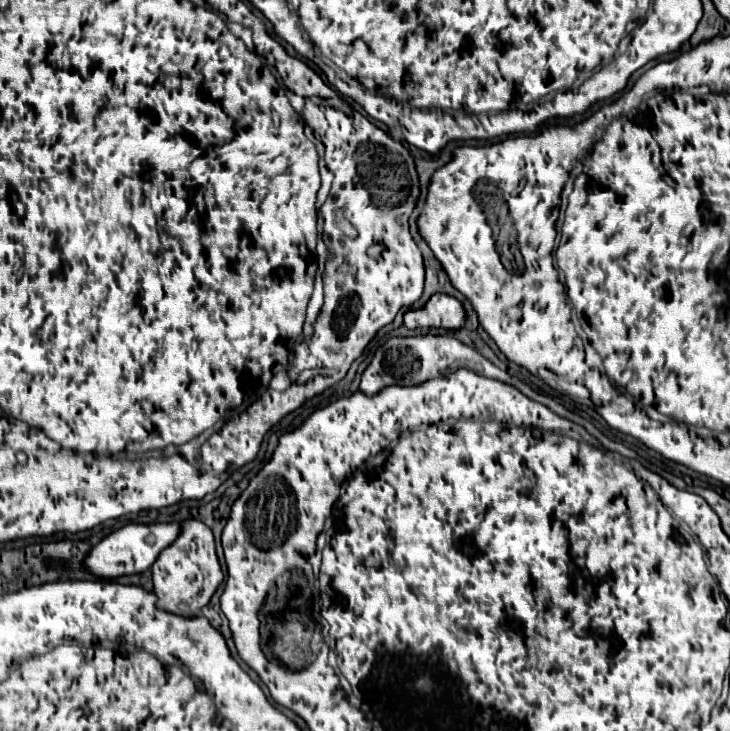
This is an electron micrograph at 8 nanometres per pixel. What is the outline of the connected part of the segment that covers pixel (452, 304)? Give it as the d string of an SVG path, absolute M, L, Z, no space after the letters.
M434 294L422 308L404 314L404 326L416 328L446 328L458 330L464 326L466 312L462 304L448 294Z

